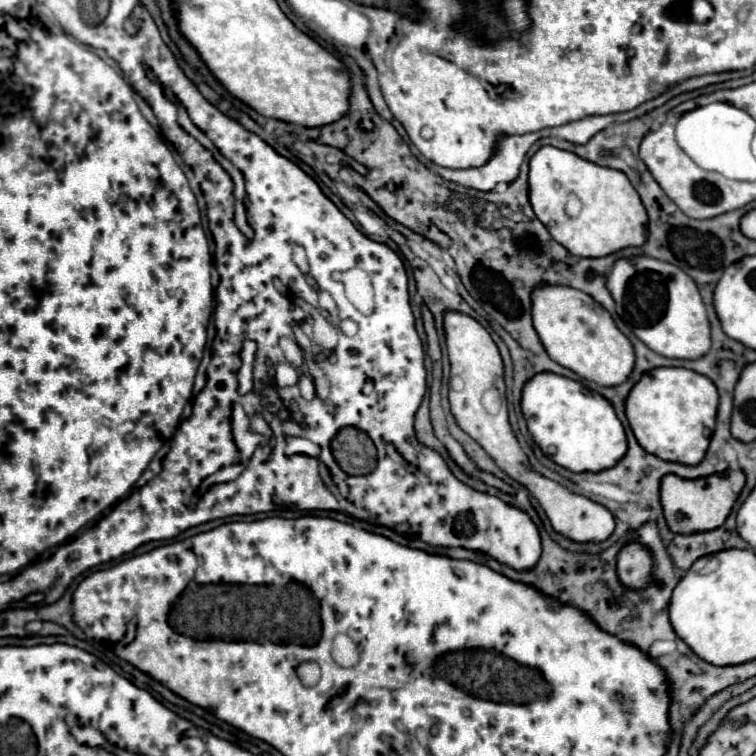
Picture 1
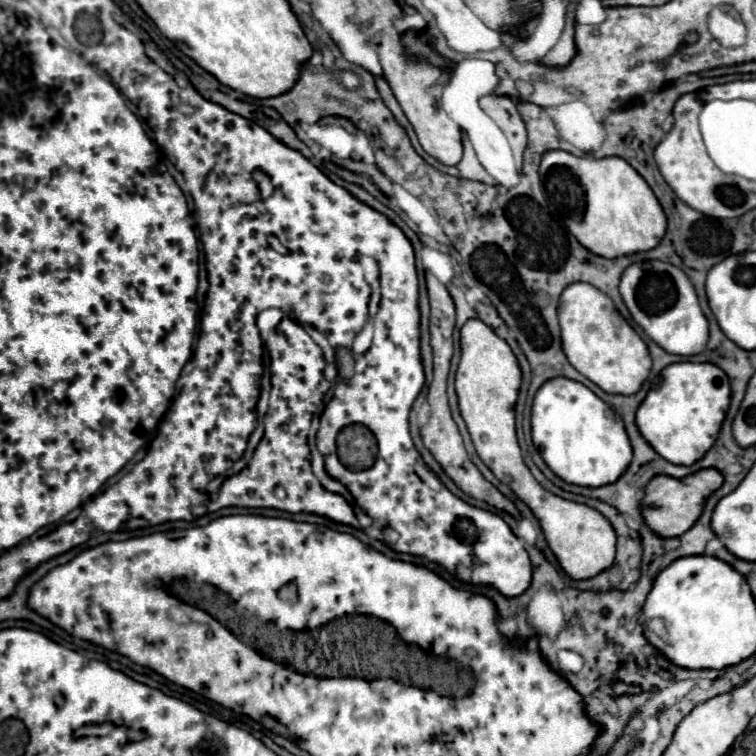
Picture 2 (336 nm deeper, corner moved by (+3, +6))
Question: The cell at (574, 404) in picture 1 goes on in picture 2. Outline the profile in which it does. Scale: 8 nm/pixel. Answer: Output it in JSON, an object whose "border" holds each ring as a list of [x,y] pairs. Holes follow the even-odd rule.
{"border":[[[566,377],[550,379],[538,389],[532,405],[532,439],[542,449],[546,465],[566,483],[580,487],[614,483],[632,459],[632,445],[616,411],[586,385]]]}

